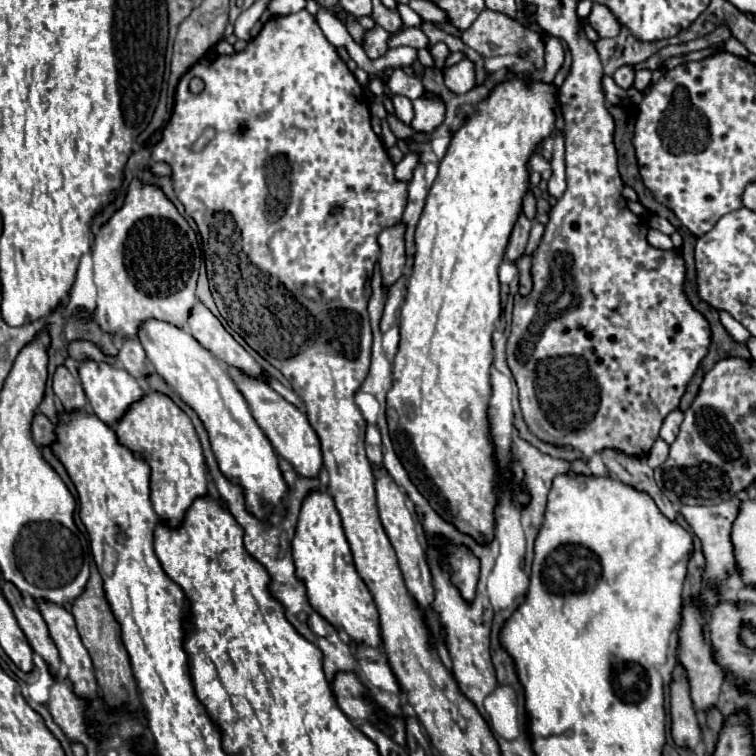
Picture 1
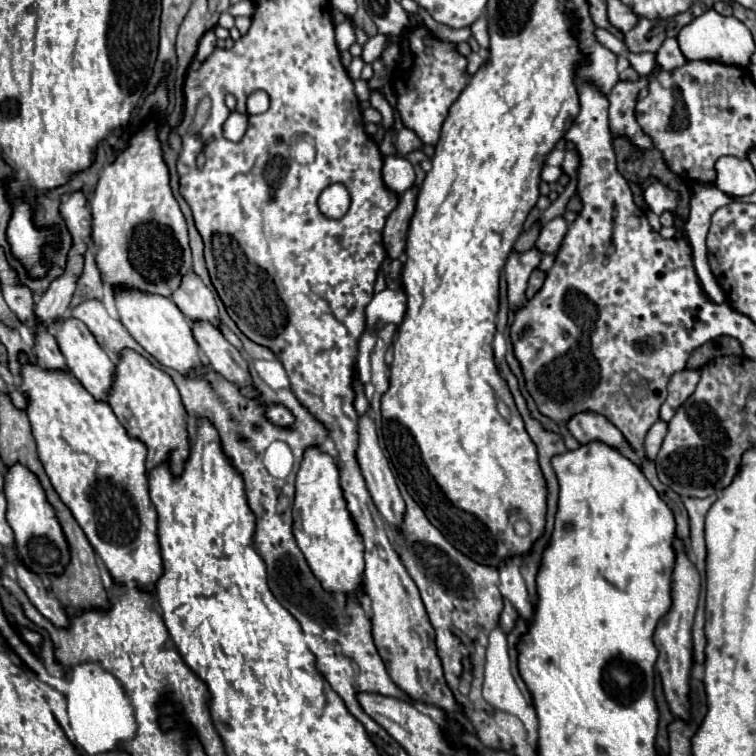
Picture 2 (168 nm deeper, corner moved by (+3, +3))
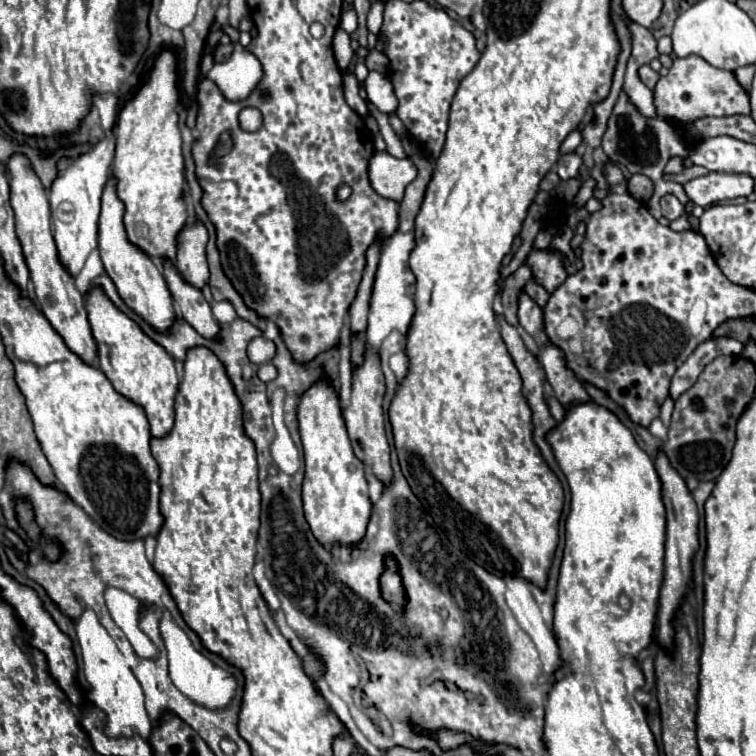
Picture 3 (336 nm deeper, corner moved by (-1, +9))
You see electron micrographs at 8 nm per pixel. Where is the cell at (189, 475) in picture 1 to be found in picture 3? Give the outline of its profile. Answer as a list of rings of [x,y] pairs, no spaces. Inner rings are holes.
[[[91,288],[85,294],[85,310],[87,320],[91,326],[91,334],[97,344],[97,364],[103,370],[103,374],[111,380],[113,388],[133,400],[135,404],[143,406],[151,424],[151,434],[155,438],[165,436],[175,418],[173,402],[179,386],[179,376],[173,364],[173,358],[167,354],[163,346],[153,342],[135,320],[131,320],[127,314],[123,314],[109,296],[99,288]]]

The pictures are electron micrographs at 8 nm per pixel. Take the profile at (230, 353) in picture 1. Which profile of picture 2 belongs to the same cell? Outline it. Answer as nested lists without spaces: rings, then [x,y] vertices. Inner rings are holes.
[[[193,272],[187,274],[187,280],[183,280],[183,284],[177,290],[177,298],[173,294],[171,300],[185,314],[187,320],[209,322],[215,328],[221,326],[221,318],[217,314],[213,292]]]

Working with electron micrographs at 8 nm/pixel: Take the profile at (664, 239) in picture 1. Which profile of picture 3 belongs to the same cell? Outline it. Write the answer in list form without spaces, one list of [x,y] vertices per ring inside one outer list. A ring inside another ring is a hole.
[[[621,92],[615,108],[613,108],[613,114],[609,118],[609,126],[607,126],[607,132],[603,136],[603,150],[605,154],[609,156],[609,160],[625,166],[629,172],[637,172],[637,174],[645,174],[647,178],[653,180],[653,186],[655,186],[655,194],[653,198],[647,202],[647,208],[649,212],[655,216],[655,218],[661,218],[661,212],[659,212],[659,198],[663,194],[675,194],[683,204],[687,204],[687,194],[683,190],[681,184],[677,182],[665,182],[663,180],[663,166],[667,164],[667,160],[675,154],[679,156],[687,156],[689,154],[689,146],[685,142],[683,136],[679,136],[675,132],[675,128],[671,124],[667,124],[663,118],[643,118],[635,106],[631,106],[629,98]]]

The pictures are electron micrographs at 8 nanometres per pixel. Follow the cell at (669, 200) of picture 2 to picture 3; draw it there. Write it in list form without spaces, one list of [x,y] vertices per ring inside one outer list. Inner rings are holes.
[[[709,172],[685,184],[689,200],[697,206],[709,206],[711,202],[747,198],[753,192],[753,178],[749,174],[735,172]]]

